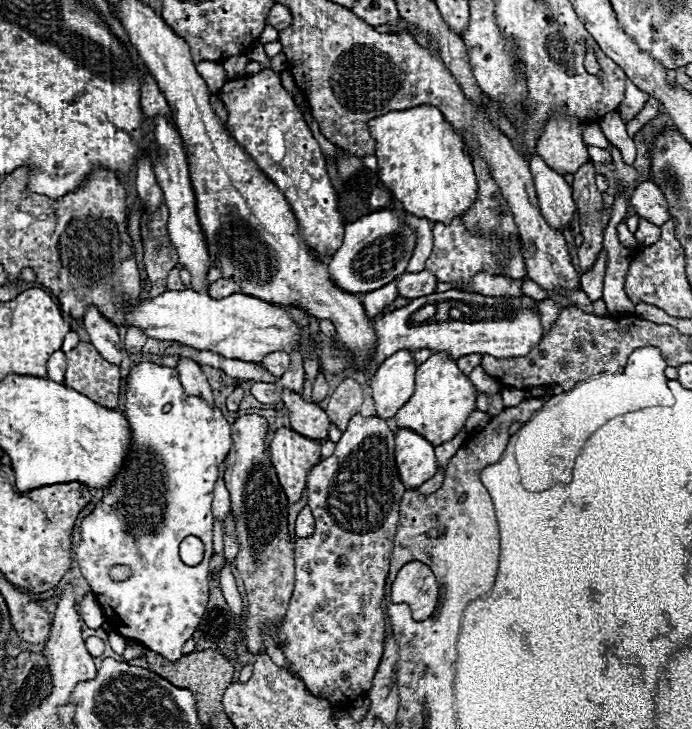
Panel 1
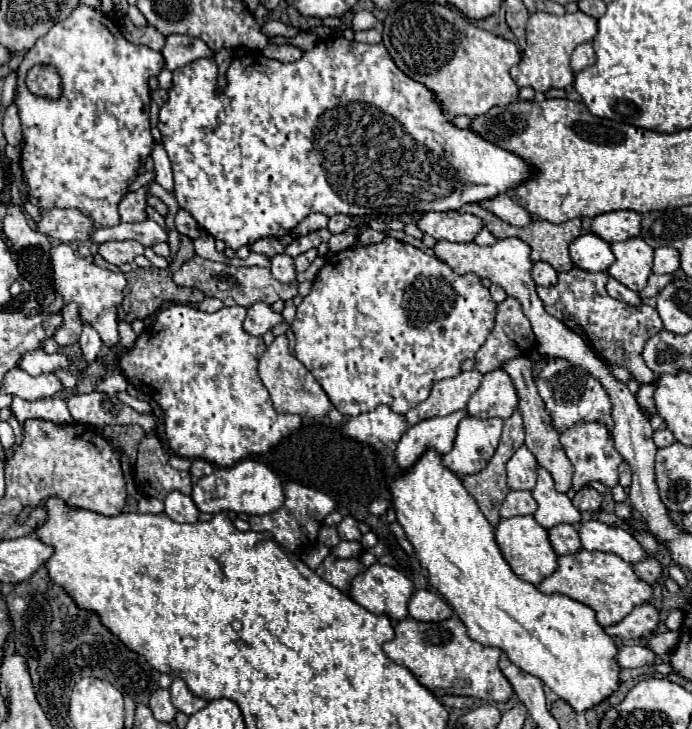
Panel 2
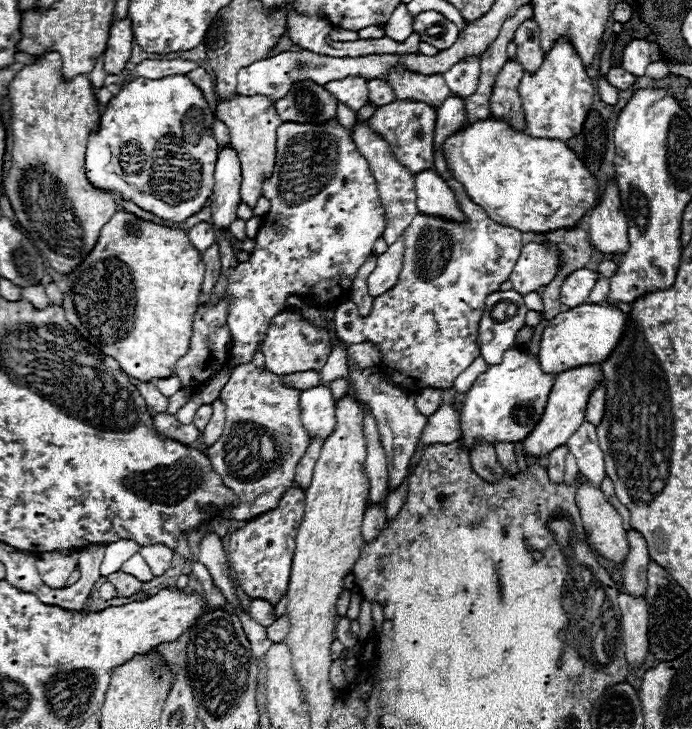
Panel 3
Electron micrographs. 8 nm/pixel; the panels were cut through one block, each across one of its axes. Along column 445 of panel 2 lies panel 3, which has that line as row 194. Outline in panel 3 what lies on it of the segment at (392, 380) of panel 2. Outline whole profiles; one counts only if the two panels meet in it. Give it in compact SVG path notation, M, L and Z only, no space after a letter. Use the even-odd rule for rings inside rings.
M338 120L324 124L282 122L278 128L276 164L270 178L264 180L262 194L270 200L270 210L262 216L262 226L254 238L256 246L246 262L224 270L228 278L224 292L228 294L228 328L234 338L230 358L236 366L252 362L258 352L256 346L264 342L272 318L284 310L288 296L308 296L320 308L334 308L350 300L352 282L386 228L382 200L368 160L358 152L352 134Z

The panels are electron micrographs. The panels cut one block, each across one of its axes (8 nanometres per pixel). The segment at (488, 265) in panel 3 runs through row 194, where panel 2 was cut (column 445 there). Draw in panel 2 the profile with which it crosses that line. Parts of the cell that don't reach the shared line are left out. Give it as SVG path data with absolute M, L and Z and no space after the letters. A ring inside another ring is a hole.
M464 416L458 424L454 448L442 456L442 464L458 478L484 470L498 448L502 424L502 418Z

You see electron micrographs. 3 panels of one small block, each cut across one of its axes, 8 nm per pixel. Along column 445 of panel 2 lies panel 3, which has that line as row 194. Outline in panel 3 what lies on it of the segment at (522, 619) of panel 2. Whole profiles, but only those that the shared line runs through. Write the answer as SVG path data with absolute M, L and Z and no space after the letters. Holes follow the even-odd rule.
M494 116L474 122L472 126L464 126L460 132L452 134L444 142L444 160L448 162L448 170L452 170L452 178L464 186L464 192L474 204L482 206L492 220L518 228L520 232L550 232L568 228L598 204L598 184L594 176L564 142L528 136Z

